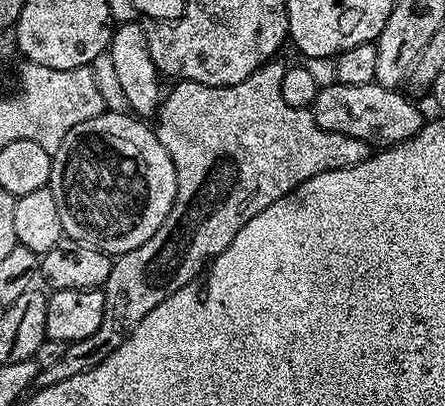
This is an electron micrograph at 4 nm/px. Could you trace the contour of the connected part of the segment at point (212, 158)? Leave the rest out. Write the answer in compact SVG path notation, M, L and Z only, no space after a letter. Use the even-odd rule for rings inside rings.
M273 59L267 61L262 67L258 67L258 71L254 71L254 75L242 79L242 83L210 87L209 85L194 83L193 81L177 80L173 84L176 86L169 93L167 90L166 96L161 100L160 108L155 114L154 128L156 130L156 137L162 143L162 147L166 147L176 172L176 198L170 207L170 215L166 215L162 227L158 227L158 231L154 231L154 235L150 235L150 239L146 239L146 243L142 243L142 247L119 254L113 260L110 275L102 286L104 290L102 327L98 327L98 331L94 331L94 335L90 335L90 339L71 342L68 345L66 355L61 355L52 366L40 369L36 374L36 389L54 387L54 383L62 383L62 379L70 379L73 375L78 375L82 371L90 371L98 363L102 363L102 359L109 357L129 337L134 331L134 327L138 327L138 323L142 323L142 319L146 319L146 315L150 311L154 311L154 307L158 307L158 303L162 303L162 299L174 295L174 291L178 291L182 287L189 285L191 281L197 280L205 272L206 266L211 262L212 258L217 257L222 251L226 251L226 247L230 247L234 235L238 235L238 231L242 231L242 227L246 227L246 223L250 223L250 219L254 219L254 215L258 215L258 211L266 211L266 207L270 207L270 203L274 203L278 199L282 199L282 195L294 191L302 183L306 183L306 179L314 179L314 175L322 175L322 171L349 169L368 158L370 146L367 141L354 139L346 135L338 135L334 131L320 129L315 117L312 116L309 110L290 107L290 103L286 103L286 99L282 99L282 75L285 68L285 62L282 63L280 59Z

